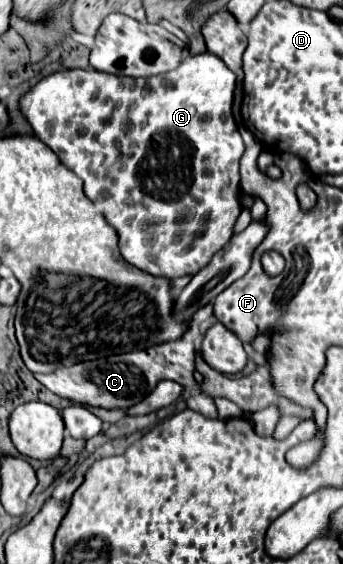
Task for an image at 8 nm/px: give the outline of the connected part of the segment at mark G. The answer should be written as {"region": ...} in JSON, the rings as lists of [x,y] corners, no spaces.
{"region":[[[195,54],[187,56],[175,70],[163,74],[163,76],[149,76],[149,78],[131,78],[131,76],[115,76],[105,74],[93,68],[87,70],[59,70],[47,78],[43,78],[31,92],[27,92],[21,98],[21,110],[25,118],[31,122],[37,138],[45,142],[59,160],[73,170],[83,180],[85,196],[103,212],[107,222],[115,226],[119,232],[119,250],[123,258],[137,266],[139,270],[153,274],[153,276],[165,276],[165,278],[179,278],[185,274],[197,274],[211,256],[227,244],[227,240],[233,236],[233,224],[239,216],[239,156],[243,154],[243,140],[235,126],[233,114],[231,114],[231,102],[233,102],[233,90],[235,90],[235,74],[227,68],[227,64],[211,54]]]}

